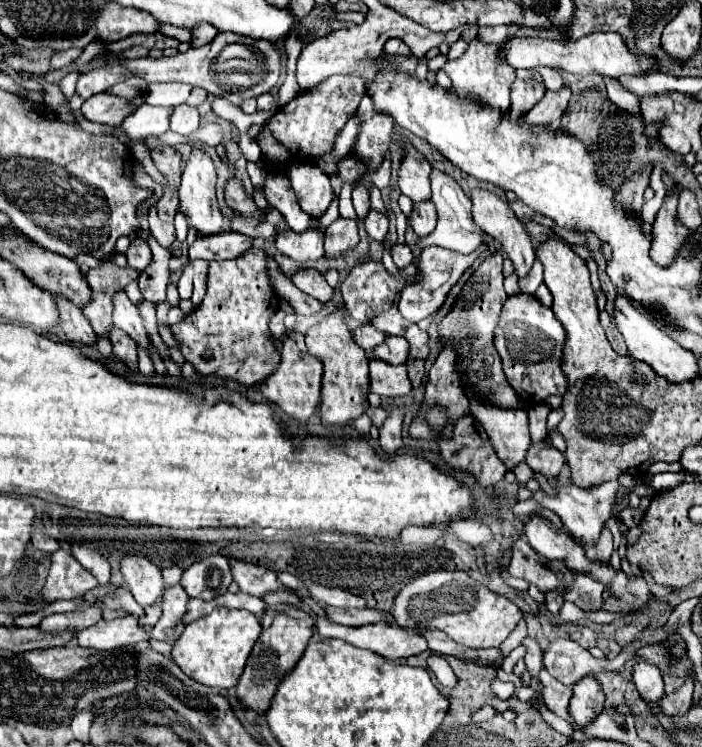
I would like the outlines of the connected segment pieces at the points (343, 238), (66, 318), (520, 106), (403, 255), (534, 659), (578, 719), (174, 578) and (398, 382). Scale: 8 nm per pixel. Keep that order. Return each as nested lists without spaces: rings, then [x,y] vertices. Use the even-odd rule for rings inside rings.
[[[337,219],[325,229],[325,257],[337,259],[345,251],[355,249],[359,243],[357,221],[351,219]]]
[[[57,299],[57,307],[61,313],[61,329],[65,331],[67,339],[71,343],[83,343],[83,345],[95,345],[97,335],[93,333],[93,327],[89,321],[85,321],[85,315],[75,305],[69,305],[65,299]]]
[[[515,79],[511,87],[511,121],[519,121],[529,113],[545,95],[545,87],[537,81]]]
[[[397,243],[397,245],[391,247],[391,257],[393,257],[393,261],[395,261],[397,267],[405,267],[405,265],[409,265],[413,261],[411,249],[407,245],[401,245],[401,243]]]
[[[525,637],[523,645],[527,647],[527,655],[525,655],[525,665],[527,665],[527,671],[531,673],[531,677],[537,677],[541,667],[543,667],[543,653],[537,645],[537,641],[533,641],[531,637]]]
[[[585,677],[573,685],[573,697],[569,703],[569,715],[575,725],[589,725],[603,711],[603,691],[595,677]]]
[[[169,567],[169,569],[162,570],[163,579],[165,579],[165,587],[173,587],[173,585],[177,585],[179,583],[179,579],[181,579],[181,569],[179,567]]]
[[[377,357],[369,359],[371,391],[379,397],[401,397],[411,391],[405,365],[389,365]]]

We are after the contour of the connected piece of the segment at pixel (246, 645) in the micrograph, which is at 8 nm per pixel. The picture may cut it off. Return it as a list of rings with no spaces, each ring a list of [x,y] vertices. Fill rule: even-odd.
[[[215,607],[209,615],[187,623],[185,631],[173,645],[173,661],[181,667],[181,671],[193,677],[197,683],[215,687],[219,691],[229,691],[237,685],[245,661],[261,635],[261,621],[245,611],[245,609],[229,609],[229,607]]]

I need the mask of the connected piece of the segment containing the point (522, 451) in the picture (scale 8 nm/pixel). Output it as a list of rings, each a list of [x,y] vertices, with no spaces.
[[[469,397],[469,403],[473,417],[485,427],[497,457],[509,471],[513,471],[525,461],[531,445],[527,413],[523,409],[485,409],[485,405],[477,405],[473,397]]]

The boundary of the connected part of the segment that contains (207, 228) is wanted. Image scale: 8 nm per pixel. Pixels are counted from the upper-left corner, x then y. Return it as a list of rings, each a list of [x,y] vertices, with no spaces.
[[[193,151],[185,165],[181,187],[179,187],[179,211],[183,213],[187,227],[195,229],[199,237],[219,235],[221,231],[225,231],[225,217],[221,215],[217,197],[215,197],[215,179],[217,179],[215,167],[209,155],[205,155],[203,151]]]

